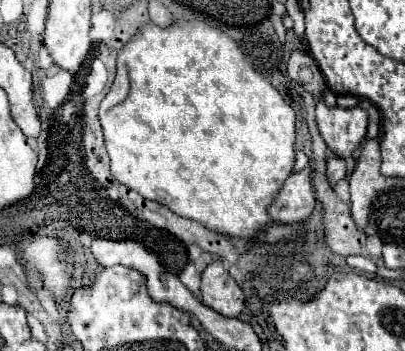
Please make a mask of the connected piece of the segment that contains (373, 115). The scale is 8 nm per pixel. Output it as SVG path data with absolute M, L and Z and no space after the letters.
M359 99L359 105L369 113L369 131L367 131L367 137L377 137L379 135L379 127L381 127L379 109L369 99Z

